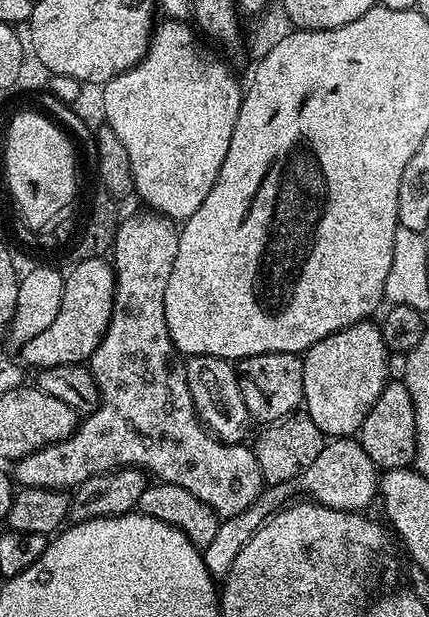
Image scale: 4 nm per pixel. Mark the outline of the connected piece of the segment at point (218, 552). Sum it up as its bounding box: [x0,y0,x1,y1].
[201,438,380,581]

